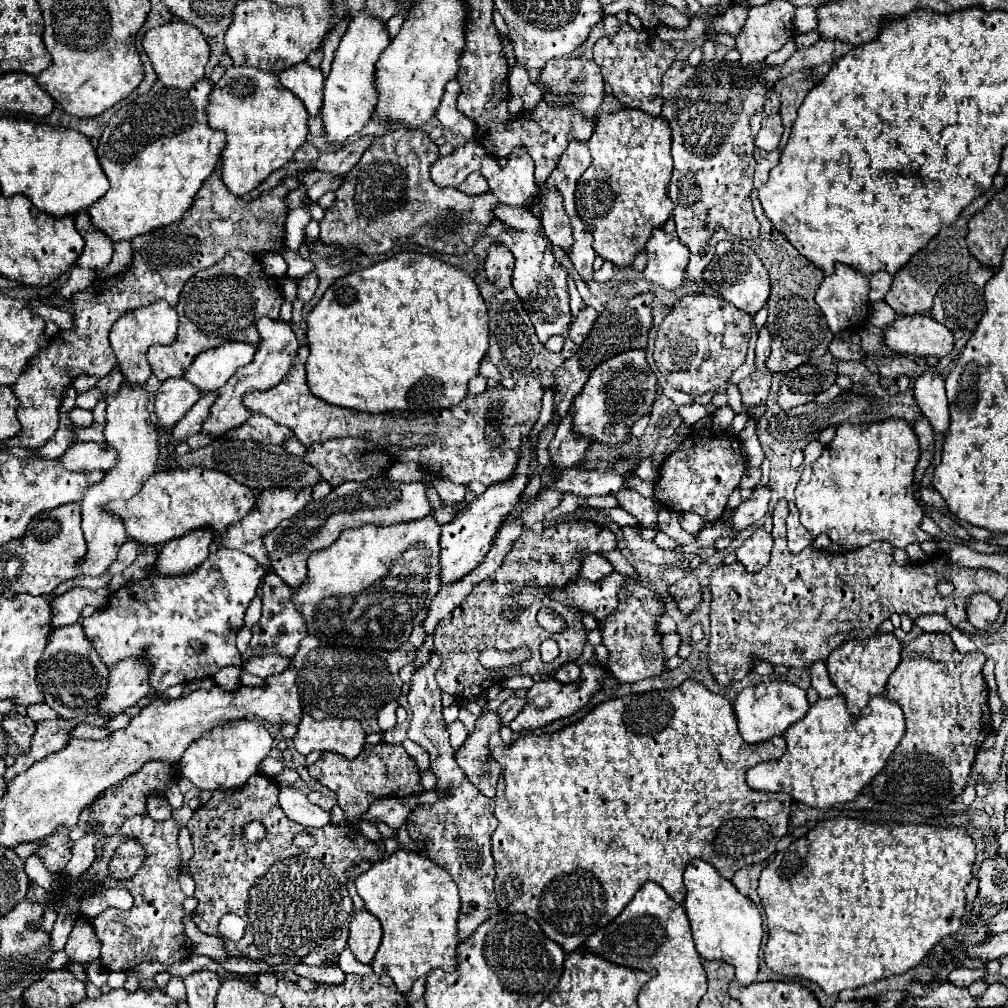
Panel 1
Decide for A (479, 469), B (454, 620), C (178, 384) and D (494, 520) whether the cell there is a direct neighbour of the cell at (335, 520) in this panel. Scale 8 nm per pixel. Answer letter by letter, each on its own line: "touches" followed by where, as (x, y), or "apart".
A: touches (451, 480)
B: apart
C: apart
D: touches (451, 519)

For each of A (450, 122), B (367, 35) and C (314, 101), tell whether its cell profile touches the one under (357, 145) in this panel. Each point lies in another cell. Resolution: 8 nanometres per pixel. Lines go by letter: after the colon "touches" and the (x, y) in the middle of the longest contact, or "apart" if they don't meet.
A: apart
B: touches (349, 141)
C: apart

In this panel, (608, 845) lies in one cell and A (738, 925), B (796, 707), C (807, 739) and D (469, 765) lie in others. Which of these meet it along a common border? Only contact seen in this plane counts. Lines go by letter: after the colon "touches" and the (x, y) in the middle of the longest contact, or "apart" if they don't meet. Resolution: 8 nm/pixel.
A: touches (708, 863)
B: touches (742, 737)
C: touches (765, 761)
D: touches (500, 772)

